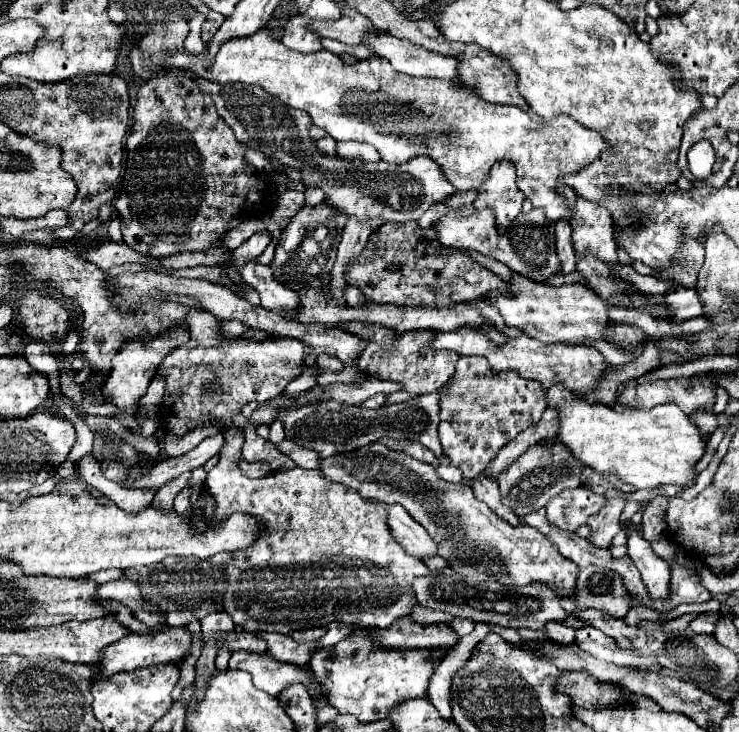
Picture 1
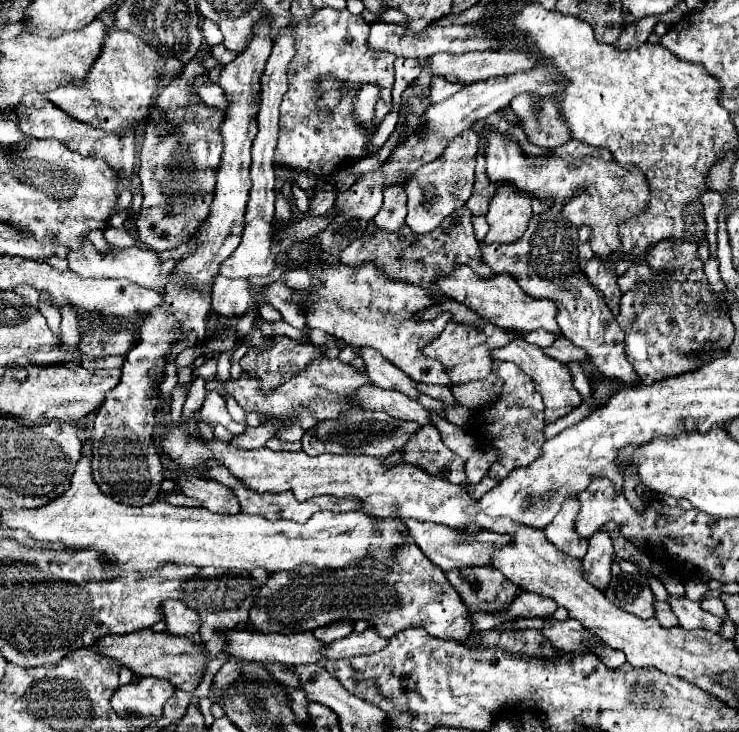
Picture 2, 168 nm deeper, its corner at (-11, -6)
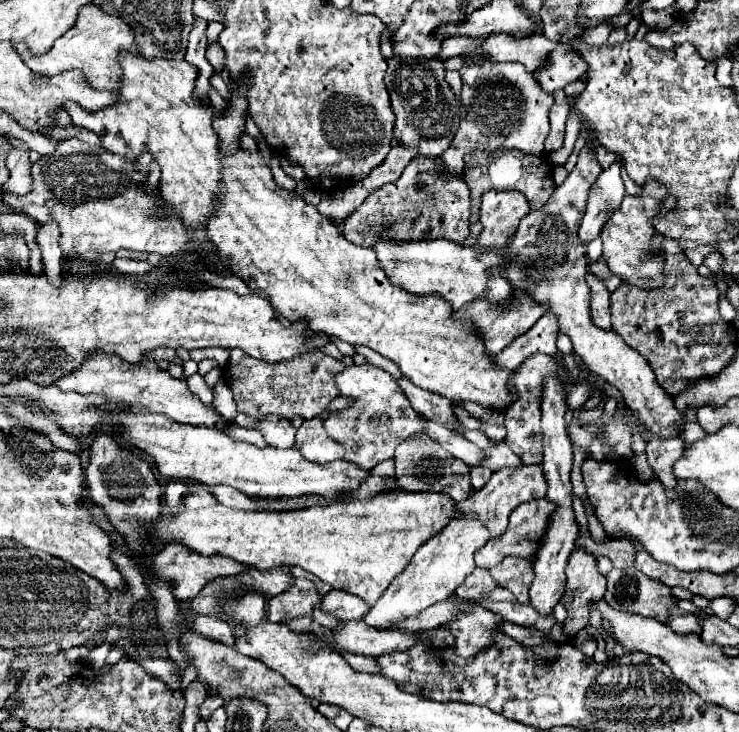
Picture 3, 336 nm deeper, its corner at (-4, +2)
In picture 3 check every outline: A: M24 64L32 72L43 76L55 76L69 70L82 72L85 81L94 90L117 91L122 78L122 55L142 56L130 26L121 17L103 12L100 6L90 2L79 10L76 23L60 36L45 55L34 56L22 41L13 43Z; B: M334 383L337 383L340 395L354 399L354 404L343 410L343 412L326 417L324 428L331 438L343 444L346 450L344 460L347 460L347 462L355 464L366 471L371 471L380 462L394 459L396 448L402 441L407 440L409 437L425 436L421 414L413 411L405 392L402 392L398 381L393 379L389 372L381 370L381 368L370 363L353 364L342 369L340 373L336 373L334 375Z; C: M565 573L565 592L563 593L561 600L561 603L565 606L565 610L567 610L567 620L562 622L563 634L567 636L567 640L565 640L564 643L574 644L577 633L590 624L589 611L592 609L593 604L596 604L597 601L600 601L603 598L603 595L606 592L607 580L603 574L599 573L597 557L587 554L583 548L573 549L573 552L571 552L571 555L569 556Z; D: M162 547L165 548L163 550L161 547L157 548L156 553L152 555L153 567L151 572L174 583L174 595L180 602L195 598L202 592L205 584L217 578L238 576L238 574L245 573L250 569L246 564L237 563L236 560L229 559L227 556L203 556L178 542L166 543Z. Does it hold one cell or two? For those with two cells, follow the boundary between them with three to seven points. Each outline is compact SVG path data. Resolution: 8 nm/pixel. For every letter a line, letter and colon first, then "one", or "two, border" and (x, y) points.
A: one
B: one
C: one
D: one

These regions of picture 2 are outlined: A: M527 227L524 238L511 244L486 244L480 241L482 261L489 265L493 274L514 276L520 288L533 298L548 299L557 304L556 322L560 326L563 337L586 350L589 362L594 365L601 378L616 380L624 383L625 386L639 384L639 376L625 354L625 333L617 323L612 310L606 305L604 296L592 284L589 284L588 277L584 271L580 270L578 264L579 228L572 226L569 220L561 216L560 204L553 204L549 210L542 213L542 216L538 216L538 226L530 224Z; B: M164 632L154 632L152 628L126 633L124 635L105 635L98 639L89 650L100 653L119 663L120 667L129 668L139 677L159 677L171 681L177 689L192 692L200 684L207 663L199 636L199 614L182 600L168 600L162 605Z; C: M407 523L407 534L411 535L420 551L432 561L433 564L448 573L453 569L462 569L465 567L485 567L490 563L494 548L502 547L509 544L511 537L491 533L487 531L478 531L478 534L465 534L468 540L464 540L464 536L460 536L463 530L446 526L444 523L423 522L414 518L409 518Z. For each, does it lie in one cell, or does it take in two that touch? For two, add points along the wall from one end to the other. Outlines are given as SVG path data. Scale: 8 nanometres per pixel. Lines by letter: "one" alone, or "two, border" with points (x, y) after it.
A: one
B: two, border (165, 631), (172, 635), (187, 637), (199, 645)
C: one

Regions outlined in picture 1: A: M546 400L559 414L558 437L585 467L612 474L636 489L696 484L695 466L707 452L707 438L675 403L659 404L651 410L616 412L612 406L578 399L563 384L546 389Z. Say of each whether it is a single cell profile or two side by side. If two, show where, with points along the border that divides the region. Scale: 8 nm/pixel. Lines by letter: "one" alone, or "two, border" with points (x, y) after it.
A: one

